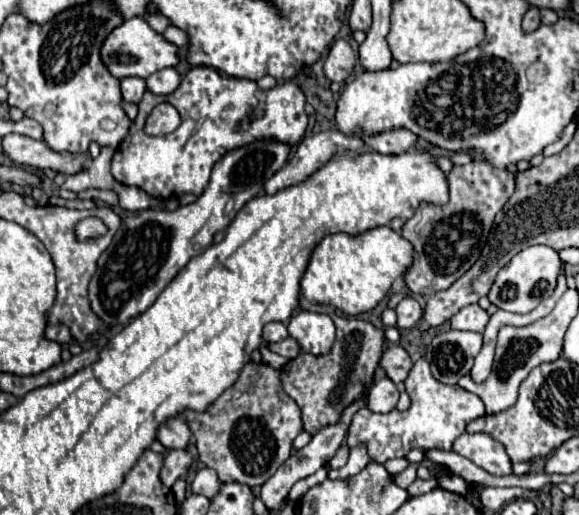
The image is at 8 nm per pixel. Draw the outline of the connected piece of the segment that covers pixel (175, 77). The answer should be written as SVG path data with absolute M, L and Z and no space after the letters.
M174 67L160 69L146 79L146 85L148 85L148 91L152 91L154 95L168 95L176 91L176 87L180 85L180 73Z

